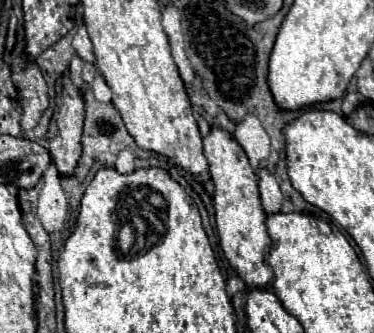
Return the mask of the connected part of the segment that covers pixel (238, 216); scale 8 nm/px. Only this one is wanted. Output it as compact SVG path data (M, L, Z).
M211 126L209 134L203 138L205 158L209 162L209 174L215 186L213 202L217 216L217 232L221 248L231 264L231 268L245 280L249 288L267 288L273 280L273 270L267 264L267 252L271 250L271 238L265 228L265 210L261 206L257 190L257 174L253 172L245 150L233 138L231 132L219 126Z

